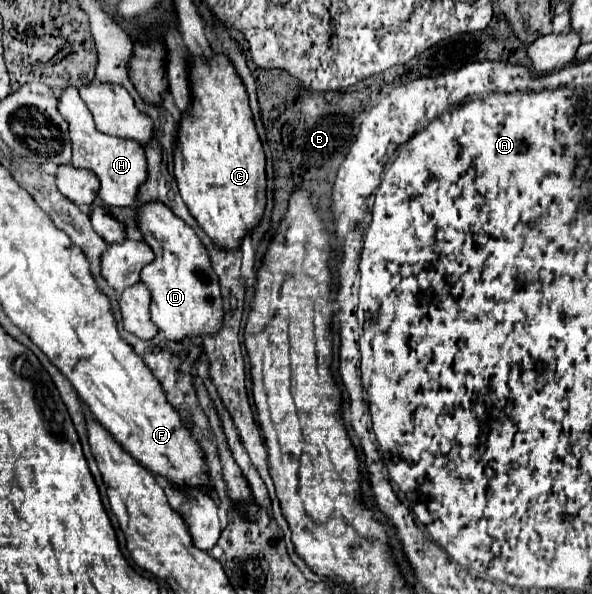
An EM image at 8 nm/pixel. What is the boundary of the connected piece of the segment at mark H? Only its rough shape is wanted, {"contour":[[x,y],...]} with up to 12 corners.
{"contour":[[75,86],[69,122],[71,166],[95,172],[105,204],[133,206],[147,176],[143,146],[99,132]]}

